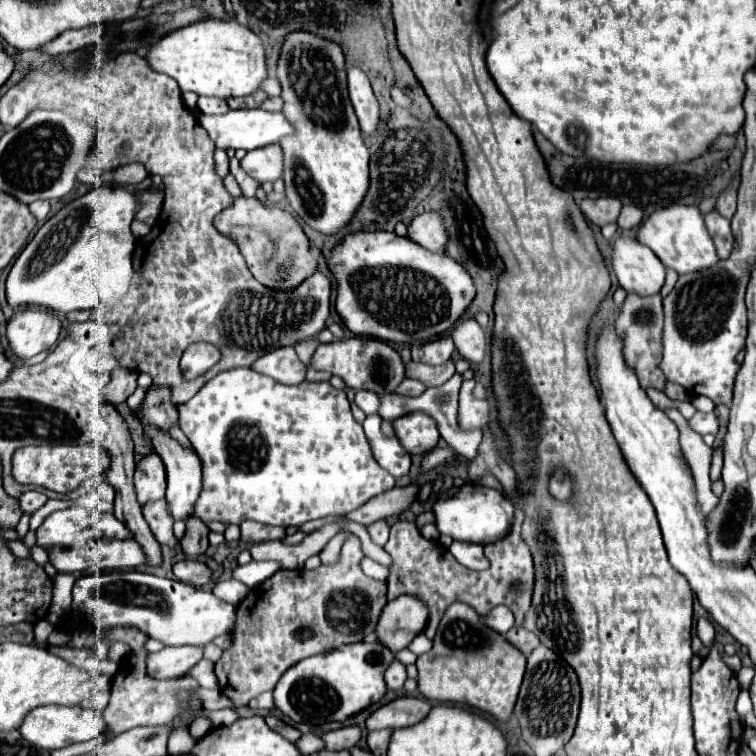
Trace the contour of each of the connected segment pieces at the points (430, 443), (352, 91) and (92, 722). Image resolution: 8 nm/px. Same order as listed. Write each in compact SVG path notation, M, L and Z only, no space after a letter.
M411 412L393 422L395 436L409 454L425 454L439 442L435 420L423 412Z
M355 66L347 68L347 88L349 88L349 98L353 102L355 114L359 118L361 132L369 136L379 122L379 104L373 96L367 74Z
M39 706L27 714L27 718L19 728L21 736L27 738L27 742L47 750L57 750L71 746L75 742L93 740L99 734L103 734L103 730L105 730L103 714L99 710L81 708L81 706Z

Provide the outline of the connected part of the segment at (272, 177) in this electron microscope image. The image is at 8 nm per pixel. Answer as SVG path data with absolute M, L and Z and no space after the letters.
M279 144L251 150L241 160L241 168L259 184L275 182L283 176L283 150Z

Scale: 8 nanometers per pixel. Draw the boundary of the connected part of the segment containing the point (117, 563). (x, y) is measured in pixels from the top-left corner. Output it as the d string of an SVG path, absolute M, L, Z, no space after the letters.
M91 540L85 548L89 568L95 572L103 570L131 570L145 562L141 546L133 540Z

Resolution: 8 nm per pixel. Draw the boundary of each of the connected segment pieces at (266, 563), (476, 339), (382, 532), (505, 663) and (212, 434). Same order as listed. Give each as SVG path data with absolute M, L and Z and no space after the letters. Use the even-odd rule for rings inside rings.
M263 560L263 562L249 562L245 566L237 566L233 570L233 576L237 580L241 580L243 584L247 584L249 588L257 586L259 582L265 582L267 578L271 578L271 574L275 574L277 570L281 570L281 564L275 560Z
M463 320L453 328L453 342L457 352L473 364L483 362L485 356L485 334L475 320Z
M385 520L371 524L367 530L369 530L371 540L373 540L377 546L385 546L385 542L387 542L387 538L389 538L389 524L387 524Z
M457 602L447 608L447 612L437 628L437 634L433 638L433 648L427 654L417 658L419 692L427 700L469 704L485 714L491 714L493 718L497 718L501 722L509 722L517 696L519 696L521 682L523 682L525 662L527 662L527 658L523 654L519 654L519 650L515 650L515 646L511 646L511 642L507 642L507 638L503 634L497 634L495 630L491 630L485 624L485 620L481 620L481 616L471 606Z
M233 368L217 374L189 402L179 406L179 428L203 462L203 492L195 504L195 514L205 522L257 520L301 526L307 520L343 516L395 486L395 478L371 456L363 426L353 418L345 392L335 390L329 382L305 380L297 386L285 386L251 368Z

